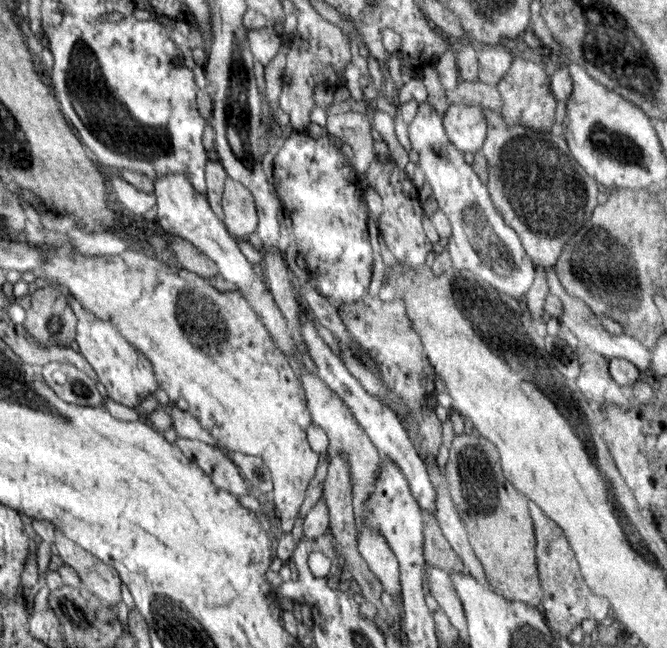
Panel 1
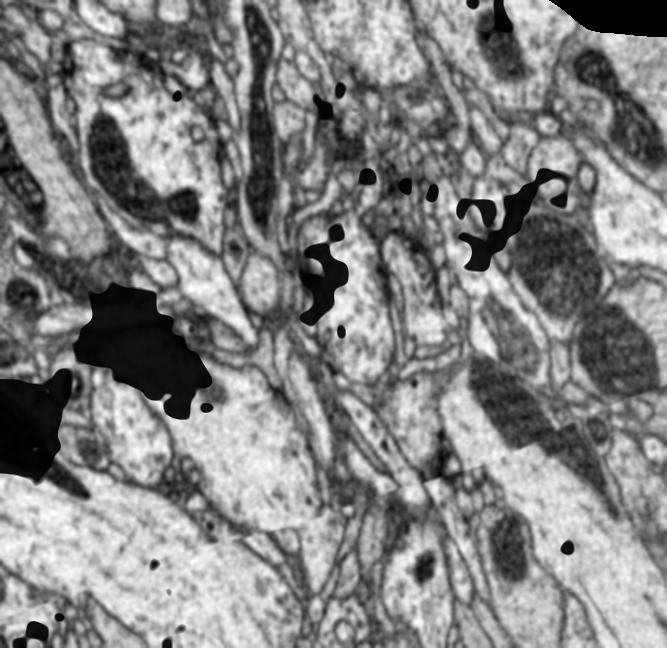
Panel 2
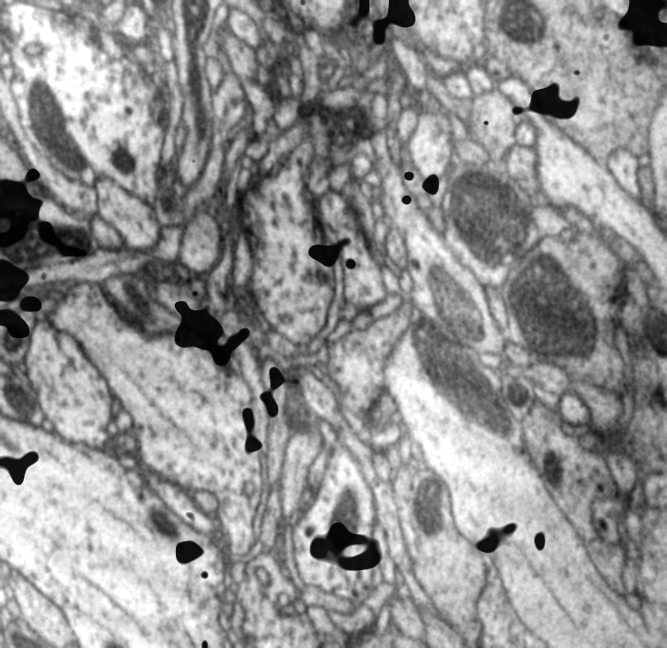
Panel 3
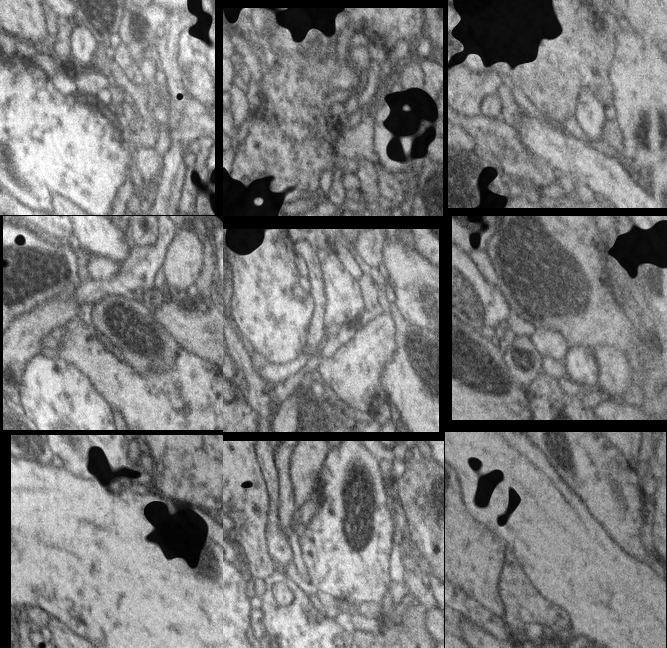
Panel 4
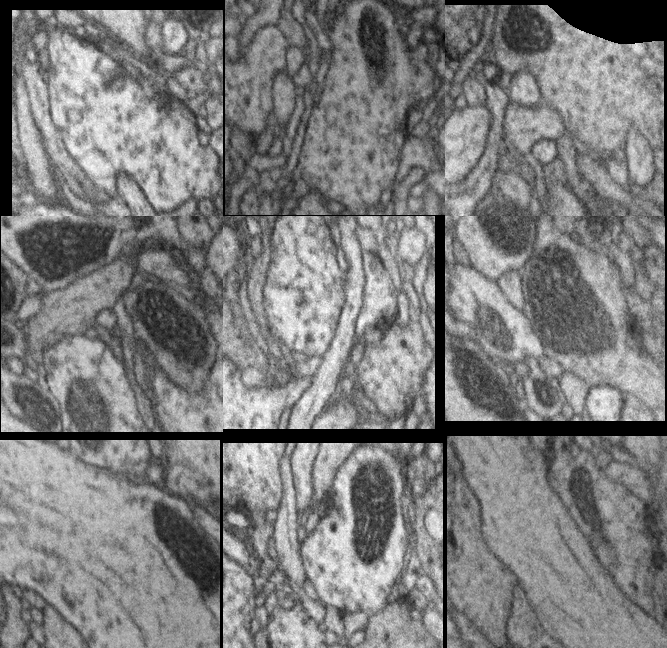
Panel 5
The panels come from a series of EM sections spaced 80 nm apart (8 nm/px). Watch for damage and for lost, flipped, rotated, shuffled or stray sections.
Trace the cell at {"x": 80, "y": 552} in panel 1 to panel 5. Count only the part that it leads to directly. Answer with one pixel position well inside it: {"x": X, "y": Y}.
{"x": 69, "y": 644}

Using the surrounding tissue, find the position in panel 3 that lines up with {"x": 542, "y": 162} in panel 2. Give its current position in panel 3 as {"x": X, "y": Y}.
{"x": 475, "y": 116}

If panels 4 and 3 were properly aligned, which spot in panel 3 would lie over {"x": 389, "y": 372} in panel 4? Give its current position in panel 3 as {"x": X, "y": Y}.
{"x": 404, "y": 368}

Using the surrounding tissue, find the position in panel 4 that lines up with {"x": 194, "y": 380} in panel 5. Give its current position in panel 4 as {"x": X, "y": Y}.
{"x": 169, "y": 387}

